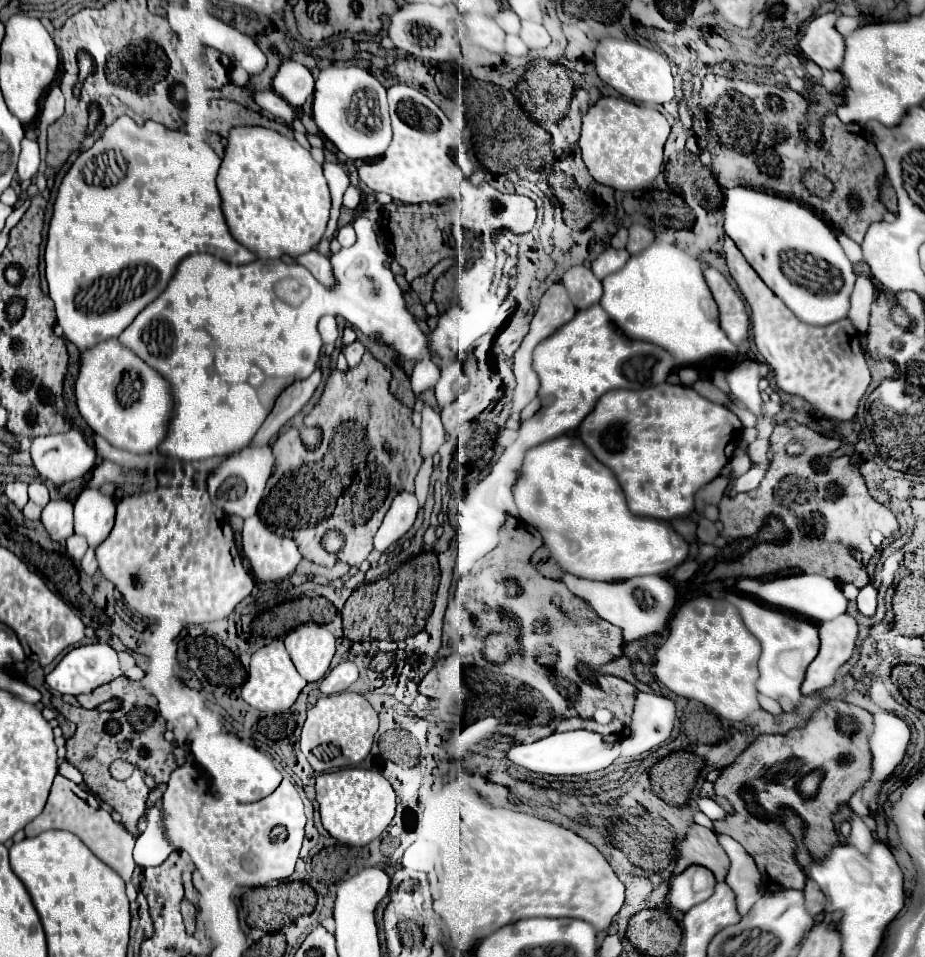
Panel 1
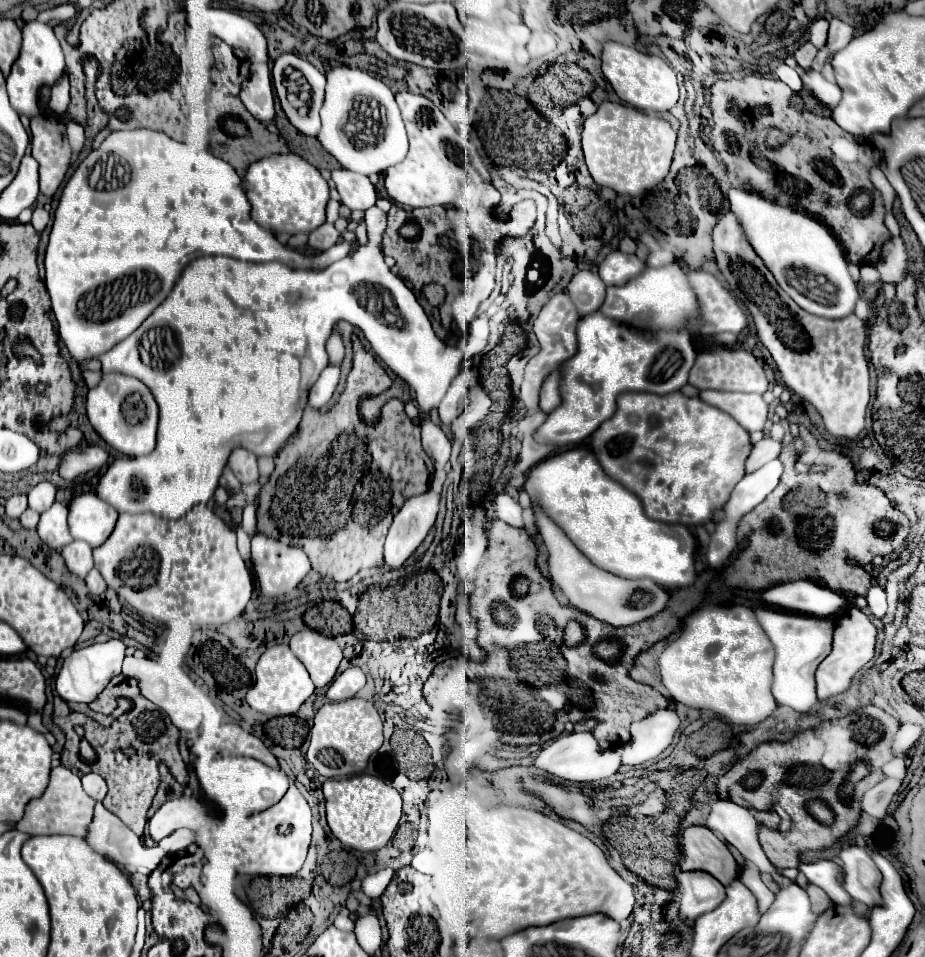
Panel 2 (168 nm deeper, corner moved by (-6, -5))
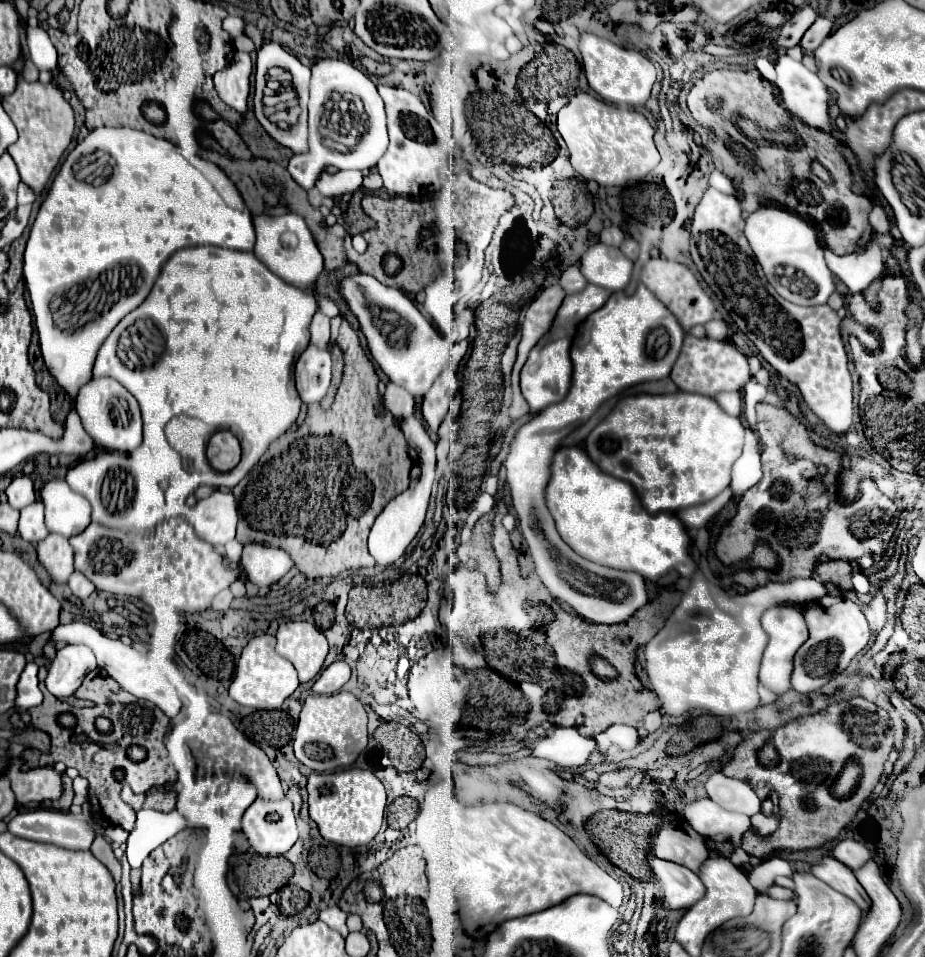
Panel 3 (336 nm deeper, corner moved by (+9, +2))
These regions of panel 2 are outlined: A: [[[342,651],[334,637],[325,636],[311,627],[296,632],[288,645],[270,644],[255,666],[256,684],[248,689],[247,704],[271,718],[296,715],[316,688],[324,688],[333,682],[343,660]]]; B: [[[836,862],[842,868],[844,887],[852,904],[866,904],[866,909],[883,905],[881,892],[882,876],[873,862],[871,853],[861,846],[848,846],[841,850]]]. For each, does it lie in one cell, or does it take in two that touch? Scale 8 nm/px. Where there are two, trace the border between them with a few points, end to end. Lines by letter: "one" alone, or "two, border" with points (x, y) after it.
A: two, border (289, 644), (295, 657), (308, 672), (315, 688)
B: one

